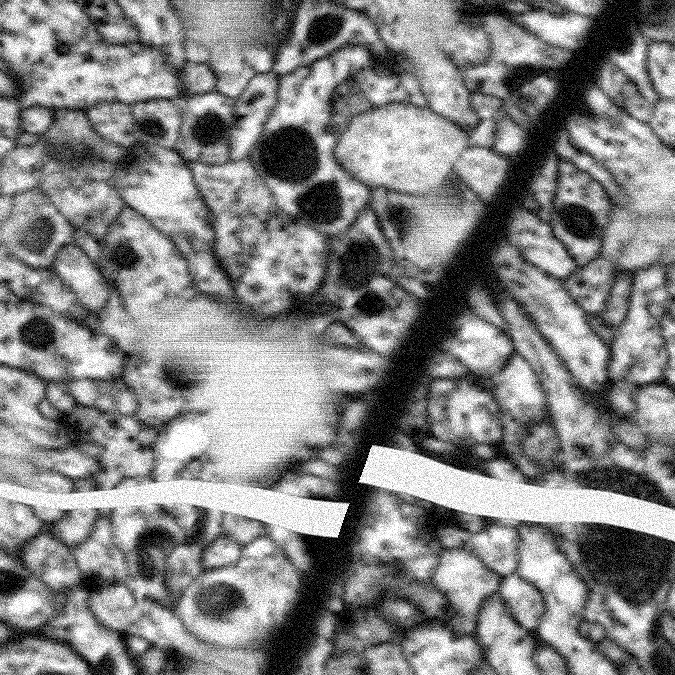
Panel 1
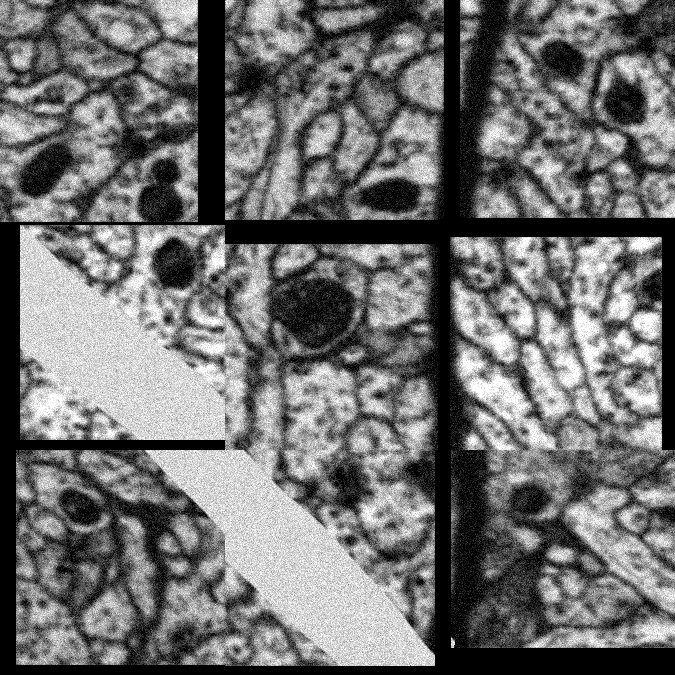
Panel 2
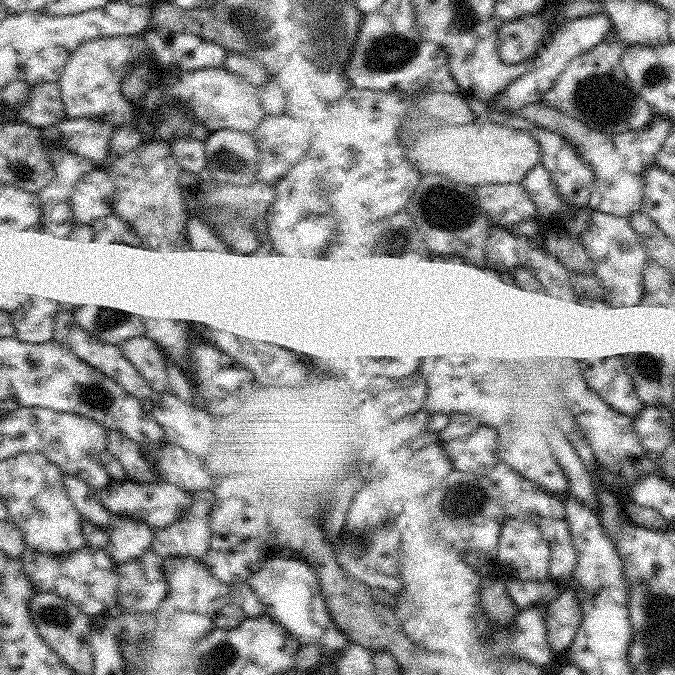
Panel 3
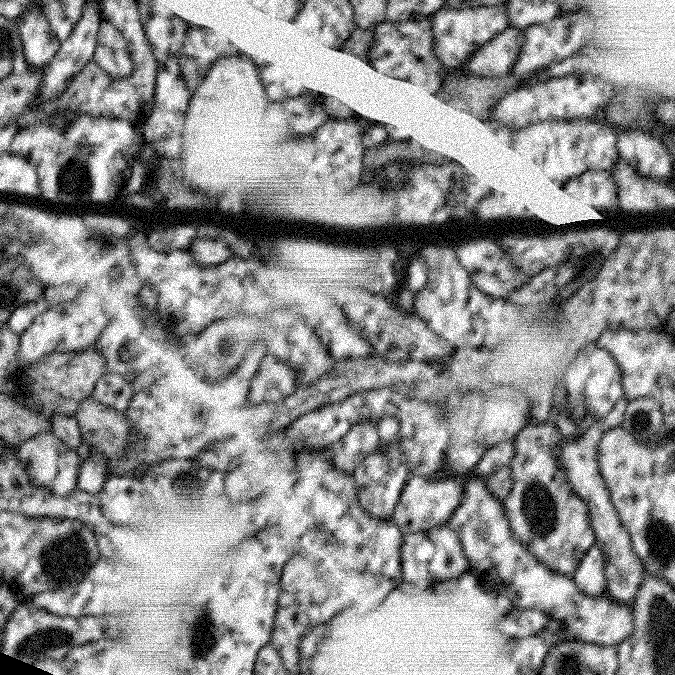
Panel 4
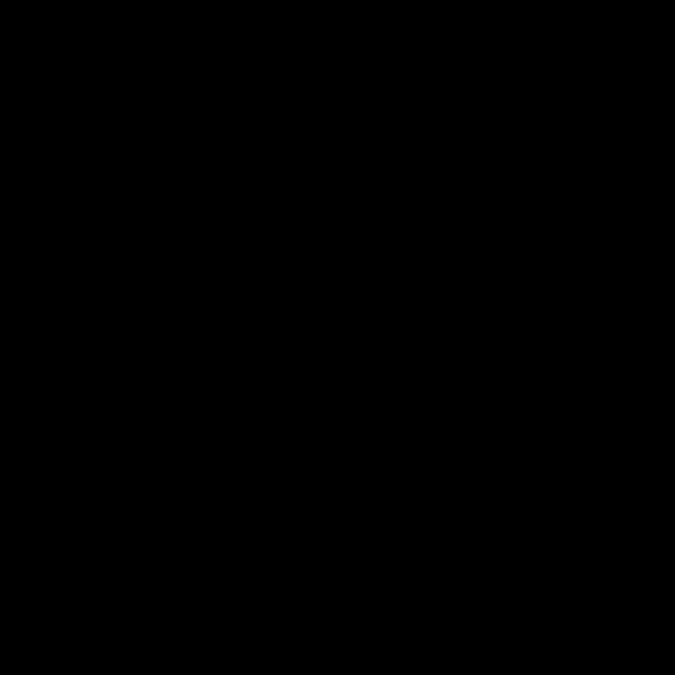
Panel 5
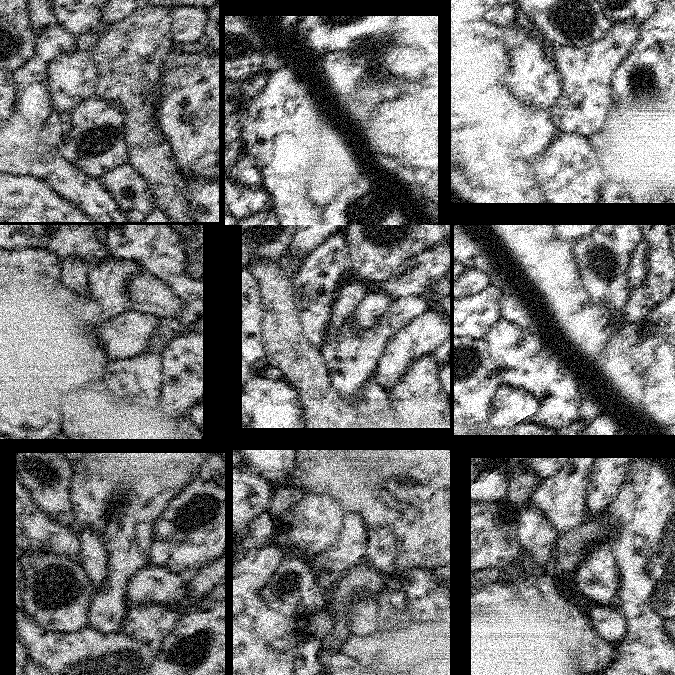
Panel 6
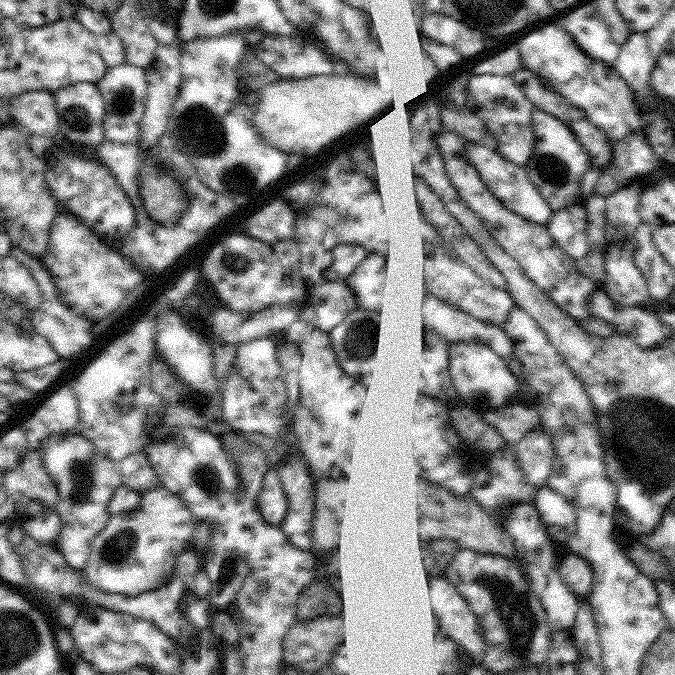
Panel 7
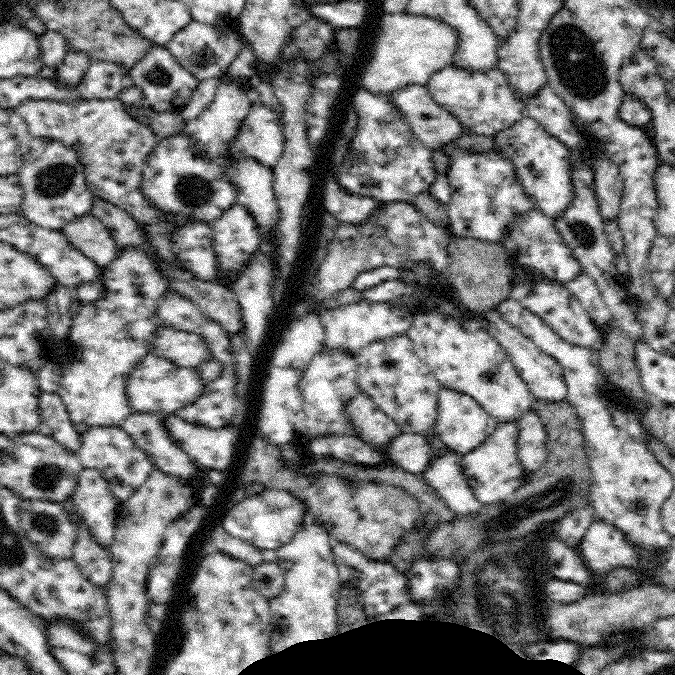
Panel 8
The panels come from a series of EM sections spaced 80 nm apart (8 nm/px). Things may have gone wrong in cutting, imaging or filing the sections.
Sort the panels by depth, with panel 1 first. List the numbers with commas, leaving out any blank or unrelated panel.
1, 7, 3, 6, 4, 8, 2

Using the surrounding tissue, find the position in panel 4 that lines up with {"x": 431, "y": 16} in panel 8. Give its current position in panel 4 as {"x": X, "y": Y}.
{"x": 212, "y": 54}

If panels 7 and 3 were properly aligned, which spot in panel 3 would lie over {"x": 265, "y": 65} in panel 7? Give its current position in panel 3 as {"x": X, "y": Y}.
{"x": 425, "y": 114}

